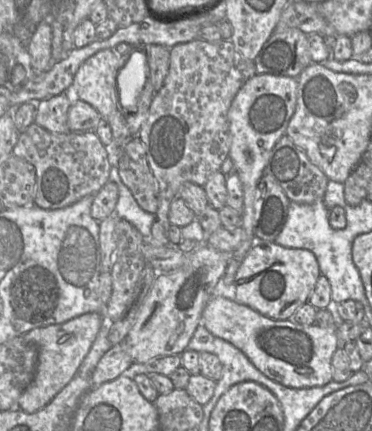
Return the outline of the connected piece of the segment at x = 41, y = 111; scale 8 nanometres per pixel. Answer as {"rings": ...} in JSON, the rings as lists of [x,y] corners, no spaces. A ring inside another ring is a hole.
{"rings":[[[65,93],[36,103],[34,122],[50,132],[69,133],[68,111],[71,106]]]}

